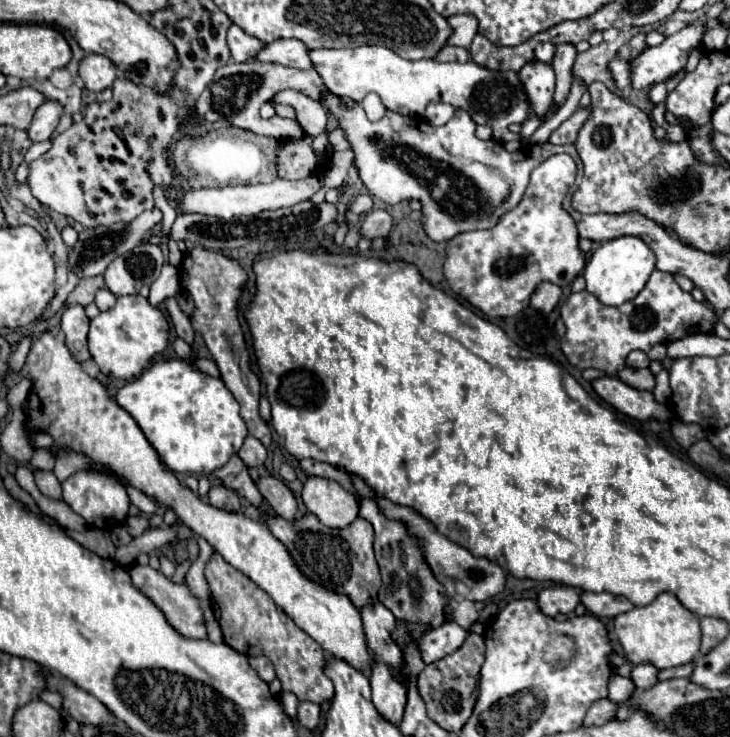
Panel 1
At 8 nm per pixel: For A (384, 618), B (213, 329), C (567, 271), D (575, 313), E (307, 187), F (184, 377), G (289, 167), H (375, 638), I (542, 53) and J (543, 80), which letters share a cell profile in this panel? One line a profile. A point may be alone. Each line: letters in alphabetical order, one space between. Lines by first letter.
A H
B
C
D
E
F
G
I
J

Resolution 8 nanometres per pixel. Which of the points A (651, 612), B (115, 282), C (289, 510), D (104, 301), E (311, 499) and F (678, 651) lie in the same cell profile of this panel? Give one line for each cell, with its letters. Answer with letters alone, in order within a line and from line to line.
A F
B
C
D
E

